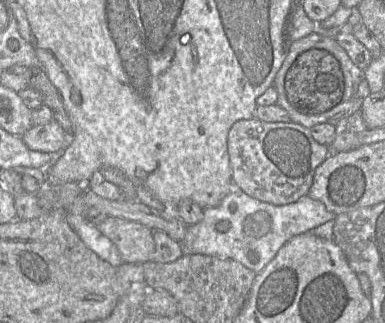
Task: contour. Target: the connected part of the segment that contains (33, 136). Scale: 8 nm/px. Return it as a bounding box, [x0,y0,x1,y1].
[22,119,65,152]

